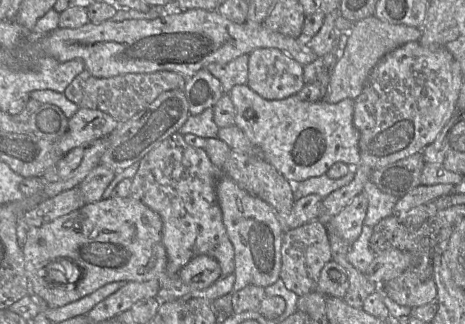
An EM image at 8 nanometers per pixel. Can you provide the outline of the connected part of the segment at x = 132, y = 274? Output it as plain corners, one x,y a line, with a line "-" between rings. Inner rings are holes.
127,196
124,198
109,197
106,199
101,199
97,202
85,203
84,206
82,206
81,208
79,208
67,215
59,217
49,223
43,224
42,226
39,226
39,227
29,227
27,230
27,233
26,233
25,243
22,247
22,251
23,251
23,255
24,255
25,273
26,273
26,277
27,277
28,284
29,284
30,294
33,294
34,296
44,300
47,307
57,308
57,307
61,307
66,304
69,304
71,302
77,301
83,297
93,293
100,287
102,287
108,283
115,282
115,281
129,282
129,281
149,281
149,280
156,279
159,281
160,288
161,288
161,283
163,283
163,281
166,278
171,278
171,276
167,273
168,259
167,259
165,247
162,242
162,226
163,226
162,219
155,211
150,209
148,206
146,206
141,201
139,201
135,198
132,198
130,196
-
68,261
72,261
73,263
77,264
79,266
78,267
79,270
82,270
83,274
80,275
80,272
78,272
79,275
73,275
71,272
71,269
70,269
71,268
70,263
-
45,270
51,271
51,273
55,274
56,276
65,276
66,275
68,282
66,282
66,283
50,283
45,277
45,274
44,274

